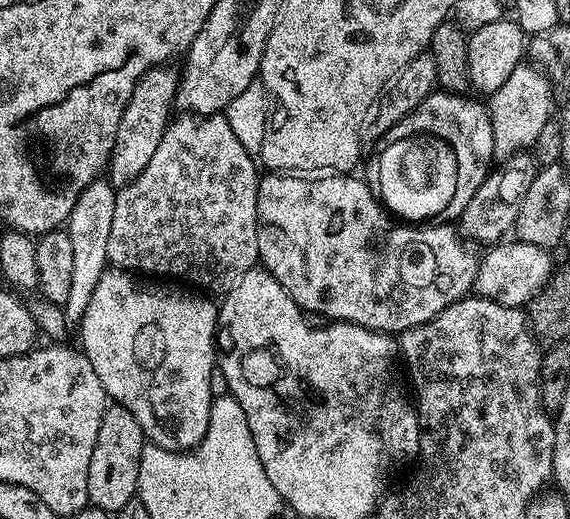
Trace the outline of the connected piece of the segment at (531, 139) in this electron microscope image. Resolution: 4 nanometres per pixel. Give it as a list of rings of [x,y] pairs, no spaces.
[[[524,63],[516,67],[509,79],[505,79],[503,86],[497,87],[497,91],[490,94],[489,116],[493,127],[496,158],[506,159],[514,153],[522,153],[532,148],[541,127],[552,120],[551,92],[553,86],[543,70],[534,64]]]

